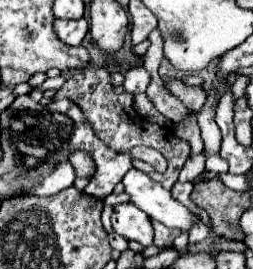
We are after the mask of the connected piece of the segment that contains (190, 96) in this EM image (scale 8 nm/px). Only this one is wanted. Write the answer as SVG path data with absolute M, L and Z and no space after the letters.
M178 79L170 81L166 87L170 89L170 93L174 93L194 113L198 113L202 109L204 101L206 101L206 93L204 93L202 87L188 87L182 81L178 81Z

